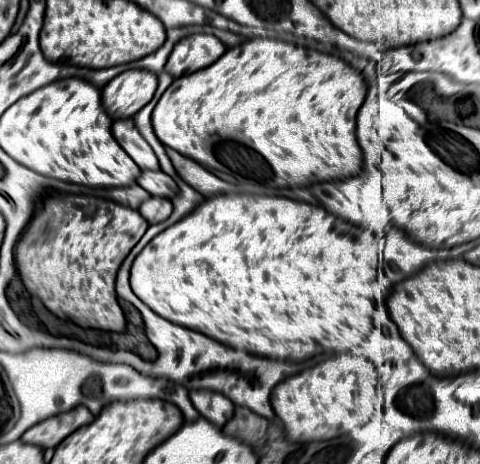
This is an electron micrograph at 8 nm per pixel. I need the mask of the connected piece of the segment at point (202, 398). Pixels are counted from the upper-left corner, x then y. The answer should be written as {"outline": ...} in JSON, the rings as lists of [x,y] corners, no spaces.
{"outline":[[[192,390],[190,400],[192,400],[194,408],[200,412],[200,416],[204,416],[208,422],[216,424],[218,428],[222,428],[234,414],[234,404],[220,392]]]}

